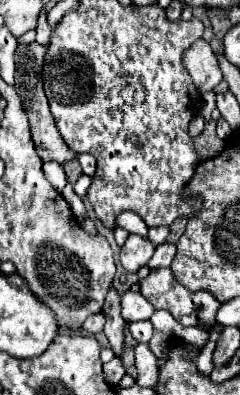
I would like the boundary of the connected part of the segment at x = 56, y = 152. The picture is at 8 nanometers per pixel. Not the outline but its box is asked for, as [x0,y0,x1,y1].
[16,44,76,164]

